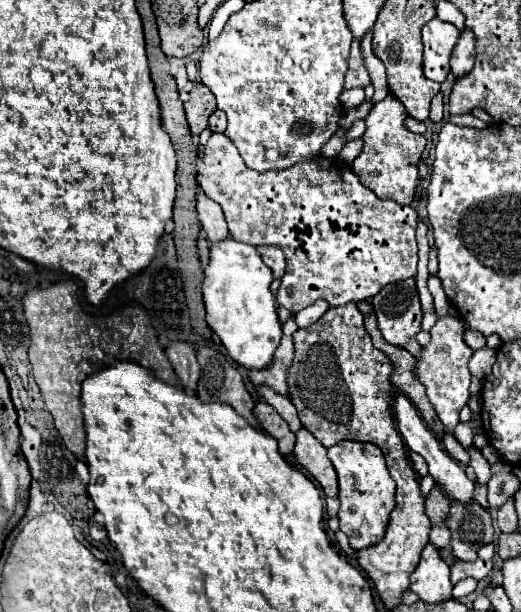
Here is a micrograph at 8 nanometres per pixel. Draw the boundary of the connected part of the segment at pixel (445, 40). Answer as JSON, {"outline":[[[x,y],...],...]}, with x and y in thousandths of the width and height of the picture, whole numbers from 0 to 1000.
{"outline":[[[831,31],[812,44],[812,119],[820,129],[850,136],[862,123],[862,96],[877,74],[881,51],[854,34]]]}

